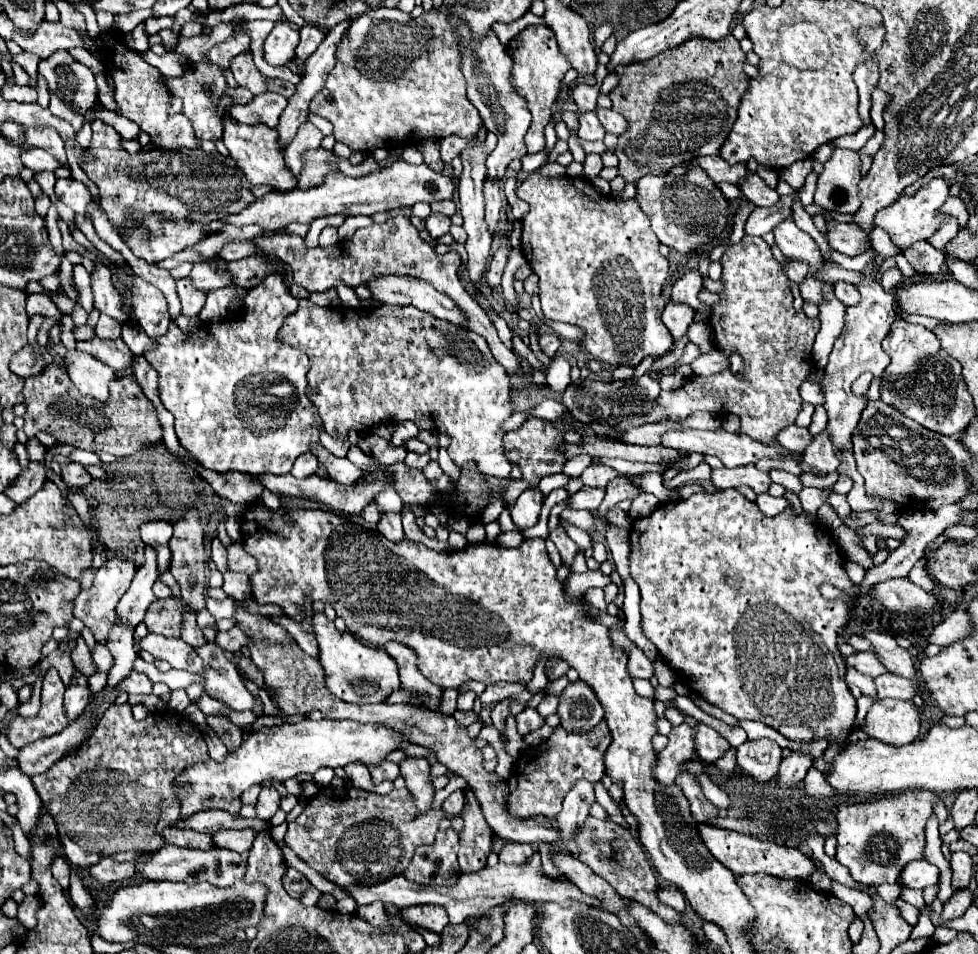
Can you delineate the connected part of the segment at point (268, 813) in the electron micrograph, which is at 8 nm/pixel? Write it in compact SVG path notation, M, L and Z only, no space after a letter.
M262 786L258 802L256 802L256 818L270 820L280 808L280 794L274 788Z

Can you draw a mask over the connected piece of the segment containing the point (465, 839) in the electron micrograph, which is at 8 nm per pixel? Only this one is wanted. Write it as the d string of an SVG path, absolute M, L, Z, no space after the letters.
M470 786L462 788L466 806L462 812L464 828L460 832L460 852L458 862L462 872L476 872L486 866L486 856L492 848L492 830L486 826L486 820L482 818L482 808L478 806L478 798L474 798L474 792Z

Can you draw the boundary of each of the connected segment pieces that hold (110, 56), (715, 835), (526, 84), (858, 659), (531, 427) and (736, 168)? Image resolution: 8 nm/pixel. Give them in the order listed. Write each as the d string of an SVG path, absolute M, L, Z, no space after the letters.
M116 42L114 50L106 54L106 64L108 64L108 68L112 68L112 70L108 70L108 74L114 80L114 102L118 106L116 114L136 122L150 136L150 142L154 144L154 148L166 148L166 150L200 148L198 140L194 136L194 130L190 126L190 120L186 120L184 114L176 114L176 116L168 114L170 94L162 82L164 76L154 66L146 64L142 54L128 50L120 42Z
M698 824L698 834L704 842L704 846L710 850L710 854L724 864L728 870L732 870L736 876L738 874L754 874L754 872L764 872L772 874L778 878L792 878L792 880L808 880L808 876L814 872L814 862L798 848L786 846L786 844L776 844L768 840L758 840L748 834L732 832L732 830L722 830L710 824Z
M526 26L516 38L512 38L506 46L508 56L514 60L512 68L512 80L518 86L520 94L528 100L528 110L532 112L532 124L526 134L526 146L528 154L536 154L544 148L544 126L552 118L552 106L556 102L560 82L564 74L570 70L570 64L566 62L566 56L562 54L554 32L548 26Z
M854 652L850 656L844 656L844 662L846 662L846 666L856 668L860 674L866 674L872 678L886 674L886 668L880 664L880 660L874 656L874 652Z
M528 418L518 430L512 430L508 434L504 434L504 448L506 454L512 462L516 462L522 468L522 480L508 480L508 490L504 492L504 500L506 506L510 508L516 498L528 488L528 486L538 486L538 482L548 476L548 474L556 474L562 470L566 458L562 452L558 452L558 444L564 442L562 440L562 432L558 432L556 428L552 428L550 424L546 424L542 418Z
M700 156L700 158L690 160L690 166L702 168L714 182L738 184L748 174L746 164L734 164L734 166L730 166L720 156Z

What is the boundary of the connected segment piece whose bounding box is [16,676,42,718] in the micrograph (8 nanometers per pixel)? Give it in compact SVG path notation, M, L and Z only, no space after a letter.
M42 676L36 678L36 682L32 684L32 696L28 702L22 702L18 708L16 708L16 714L24 716L24 718L34 718L40 710L40 686L42 686Z

